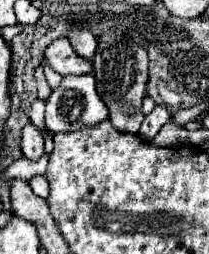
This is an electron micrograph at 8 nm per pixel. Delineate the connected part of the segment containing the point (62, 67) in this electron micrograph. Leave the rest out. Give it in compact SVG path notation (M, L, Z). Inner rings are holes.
M59 37L55 39L47 49L45 49L45 57L49 61L49 65L59 73L59 75L87 75L93 73L93 63L79 57L73 47L69 45L67 37Z

